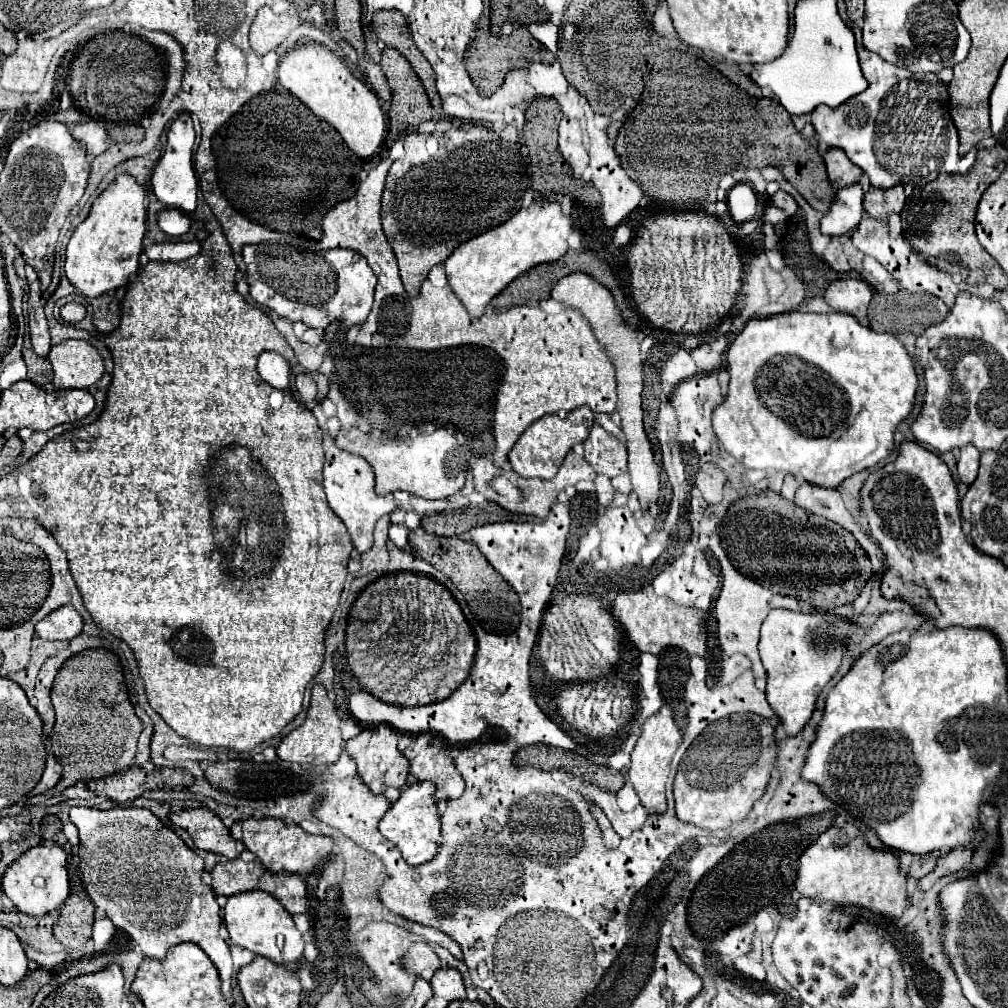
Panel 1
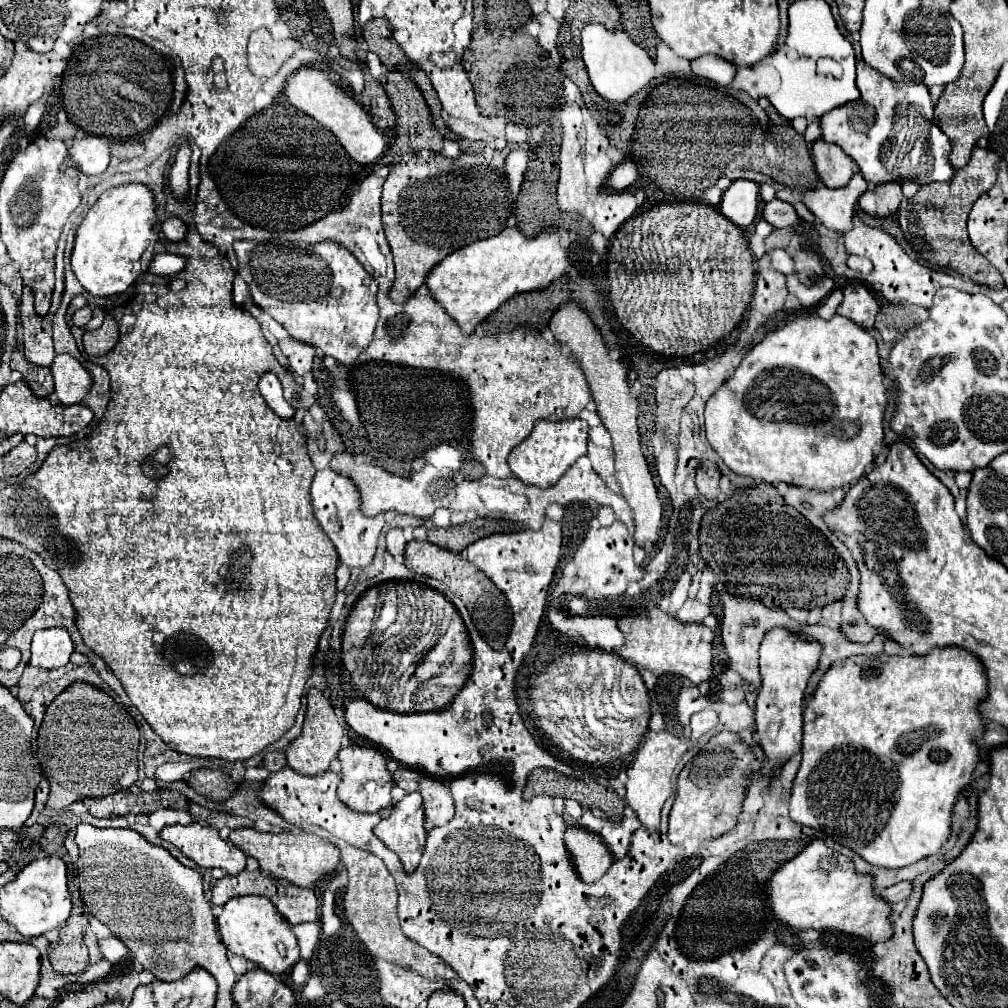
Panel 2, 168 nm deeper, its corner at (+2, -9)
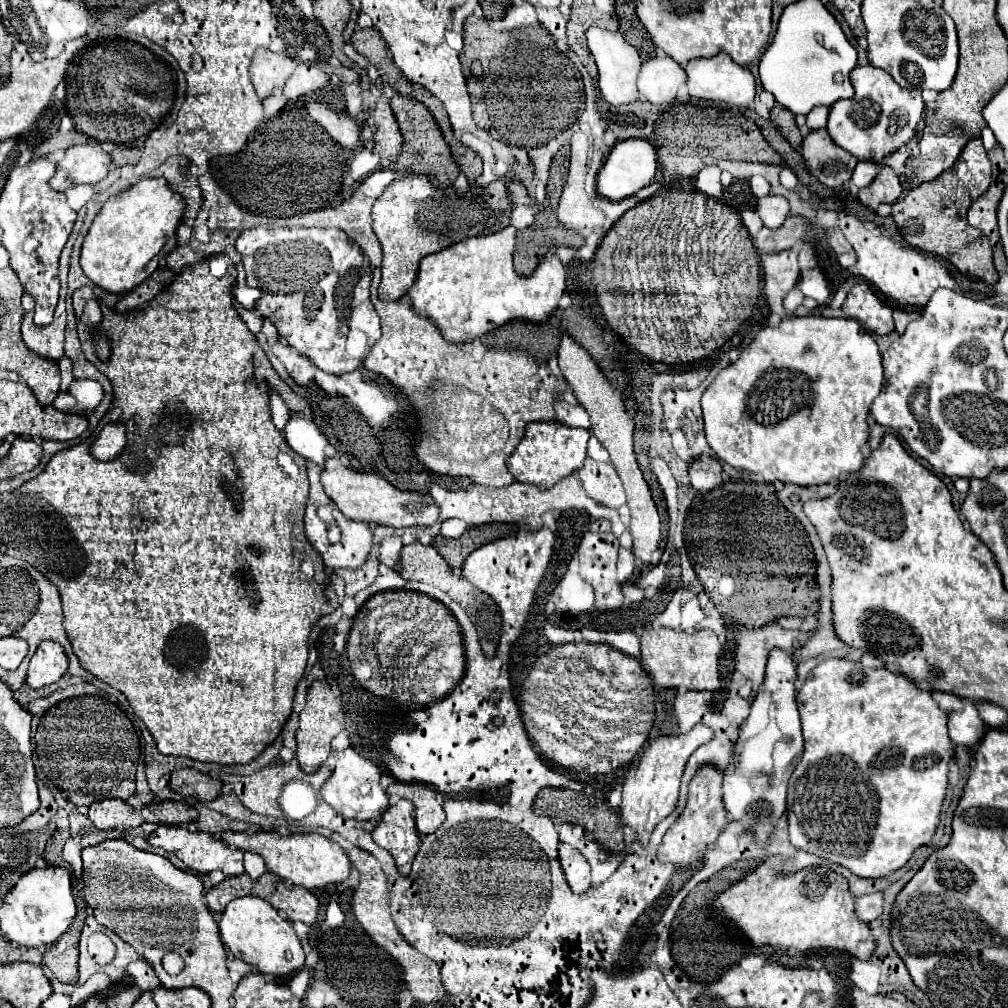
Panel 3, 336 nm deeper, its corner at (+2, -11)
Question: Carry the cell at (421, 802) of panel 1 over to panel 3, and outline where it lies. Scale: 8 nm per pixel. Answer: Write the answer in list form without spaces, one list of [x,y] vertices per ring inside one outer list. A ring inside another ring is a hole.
[[[398,800],[392,804],[380,818],[380,824],[374,828],[374,842],[386,848],[398,866],[402,876],[410,874],[414,854],[418,852],[420,838],[414,826],[414,806],[408,800]]]

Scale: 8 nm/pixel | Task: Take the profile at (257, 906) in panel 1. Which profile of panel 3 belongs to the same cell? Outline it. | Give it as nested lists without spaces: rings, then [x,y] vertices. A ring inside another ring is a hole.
[[[244,896],[232,900],[218,922],[220,938],[230,948],[230,952],[256,966],[260,974],[274,974],[274,976],[290,976],[304,966],[304,952],[296,932],[292,930],[292,922],[284,920],[266,900],[256,896]]]

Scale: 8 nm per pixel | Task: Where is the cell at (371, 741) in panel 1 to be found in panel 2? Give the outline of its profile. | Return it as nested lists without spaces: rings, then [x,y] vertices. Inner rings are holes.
[[[348,746],[338,752],[338,760],[342,764],[340,770],[340,786],[338,786],[338,800],[348,806],[352,812],[380,812],[384,808],[392,808],[392,776],[386,770],[386,756],[374,748],[360,748],[360,746]]]

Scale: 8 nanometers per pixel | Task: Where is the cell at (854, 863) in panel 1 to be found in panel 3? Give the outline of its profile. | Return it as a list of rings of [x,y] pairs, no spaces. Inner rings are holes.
[[[784,856],[768,858],[752,874],[722,892],[712,906],[742,928],[754,946],[768,944],[800,952],[832,948],[868,960],[876,950],[876,940],[870,934],[870,926],[854,912],[854,896],[850,894],[848,880],[826,866],[784,874],[782,864]]]

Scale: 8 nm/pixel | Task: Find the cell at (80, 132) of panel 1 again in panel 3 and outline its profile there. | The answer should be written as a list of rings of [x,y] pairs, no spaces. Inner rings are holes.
[[[88,142],[66,150],[50,180],[54,190],[66,190],[76,184],[96,184],[106,178],[110,154],[100,148],[100,142]]]

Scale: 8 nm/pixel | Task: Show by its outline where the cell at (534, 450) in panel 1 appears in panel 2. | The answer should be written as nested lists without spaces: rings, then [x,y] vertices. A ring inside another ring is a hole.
[[[580,418],[560,422],[540,420],[534,424],[530,436],[510,452],[508,466],[514,472],[514,476],[520,478],[524,484],[550,488],[580,456],[586,454],[586,442],[588,442],[588,424]]]

